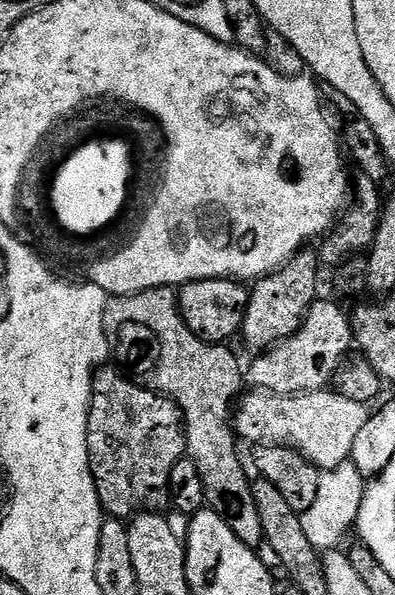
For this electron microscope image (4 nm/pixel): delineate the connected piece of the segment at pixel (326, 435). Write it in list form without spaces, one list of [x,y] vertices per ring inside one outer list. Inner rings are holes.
[[[251,390],[248,391],[248,393],[247,397],[244,395],[242,399],[238,401],[237,407],[233,412],[233,427],[236,437],[238,437],[240,441],[248,440],[248,442],[251,443],[251,446],[286,446],[288,448],[294,448],[295,451],[300,452],[310,464],[315,465],[315,467],[320,470],[330,470],[350,461],[351,451],[353,450],[353,438],[357,438],[357,430],[361,430],[361,426],[365,426],[365,422],[369,415],[368,405],[362,404],[361,402],[353,402],[349,398],[337,394],[334,390],[300,392],[297,396],[280,396],[278,392],[264,392],[262,390]]]

